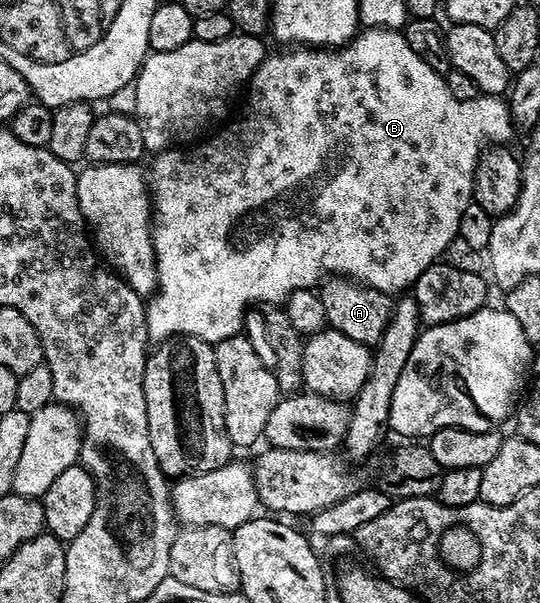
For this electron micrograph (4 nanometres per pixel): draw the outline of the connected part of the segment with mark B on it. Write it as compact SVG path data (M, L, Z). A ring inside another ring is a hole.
M365 27L339 48L292 46L276 51L280 52L265 55L258 70L248 79L248 101L236 117L233 115L220 126L225 128L217 127L211 133L213 136L201 144L173 146L151 157L152 245L156 251L157 289L146 308L149 341L159 342L169 336L196 336L215 346L222 338L230 338L243 329L240 327L244 324L247 304L261 300L264 306L283 305L294 290L315 289L326 274L355 278L359 283L389 294L411 289L417 278L443 257L446 246L460 234L462 210L473 203L472 187L480 153L489 142L496 146L507 145L514 133L512 115L501 97L481 94L475 100L454 98L443 75L430 70L430 66L410 50L410 42L406 42L403 31Z

